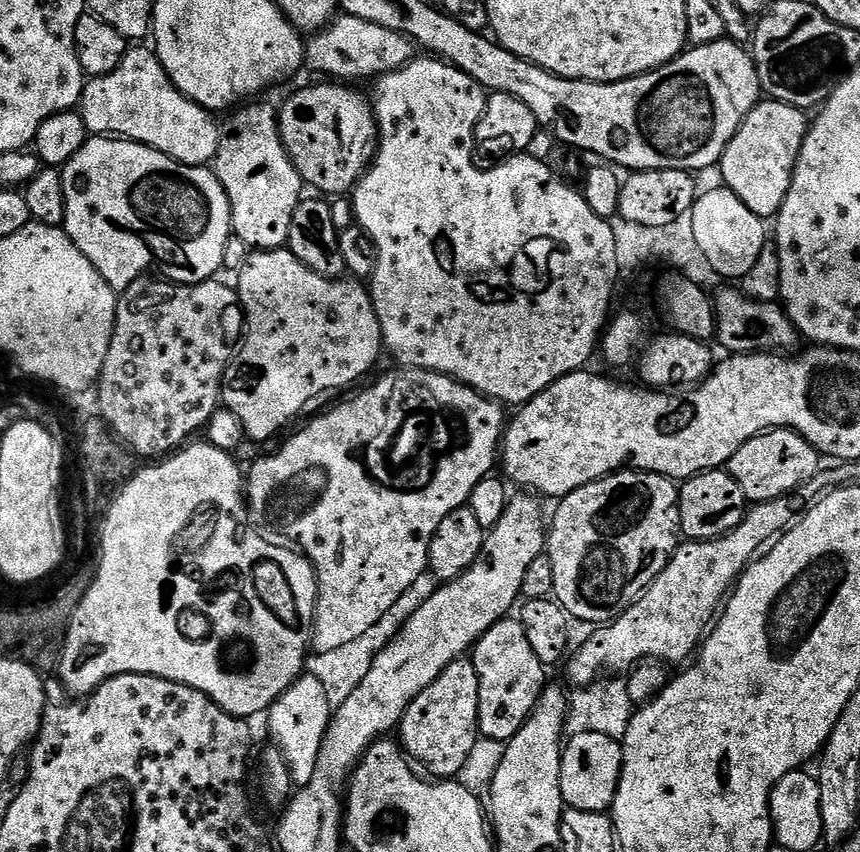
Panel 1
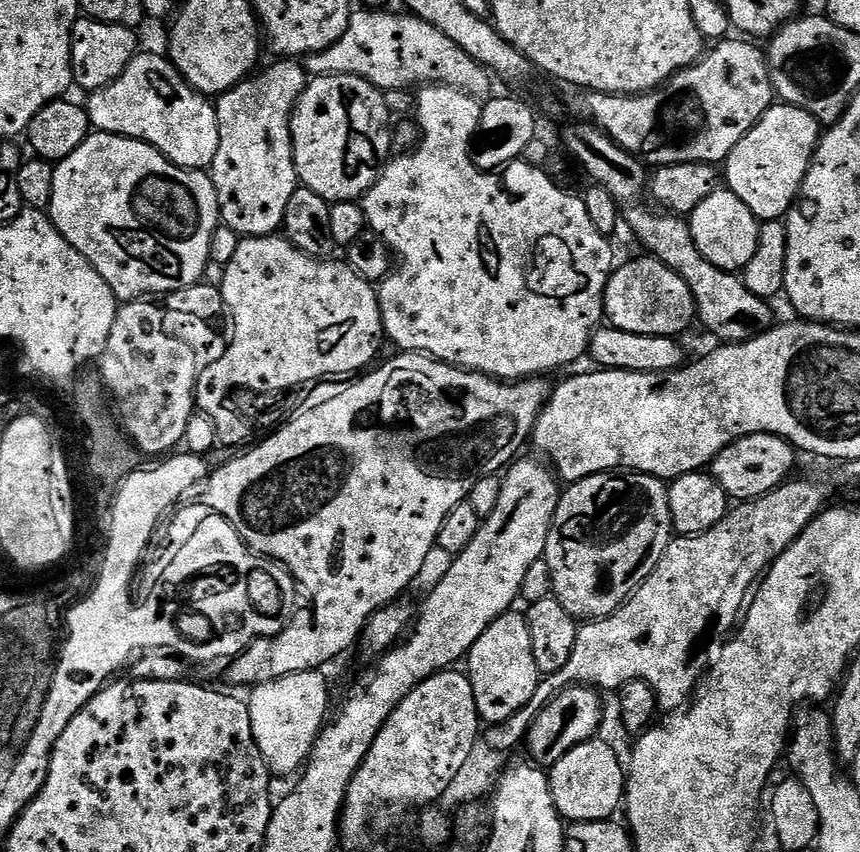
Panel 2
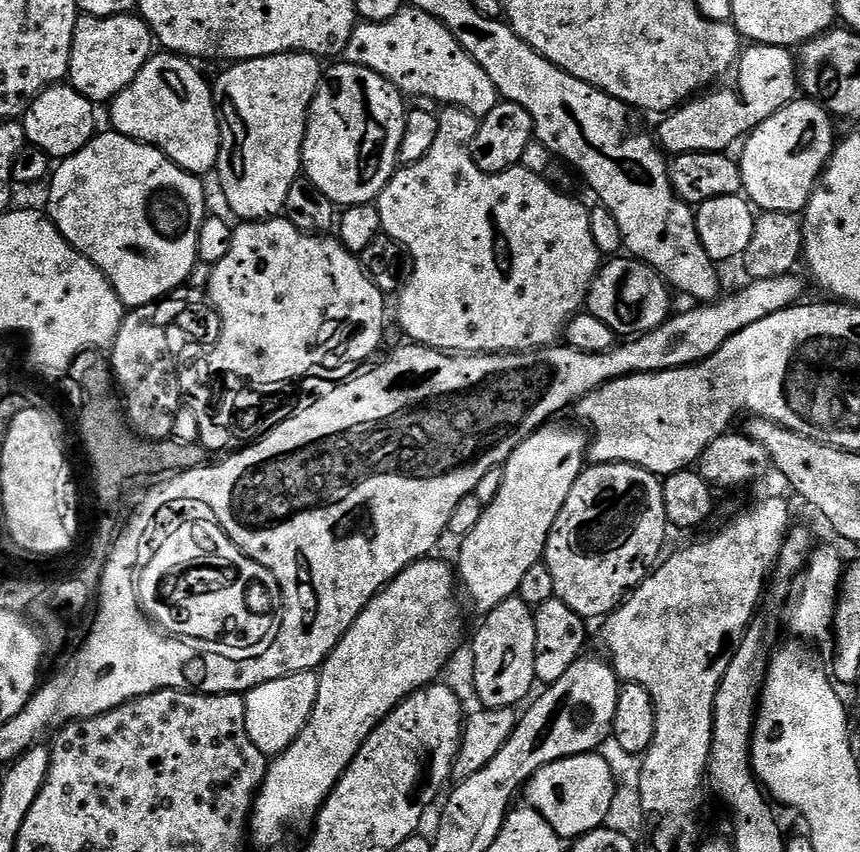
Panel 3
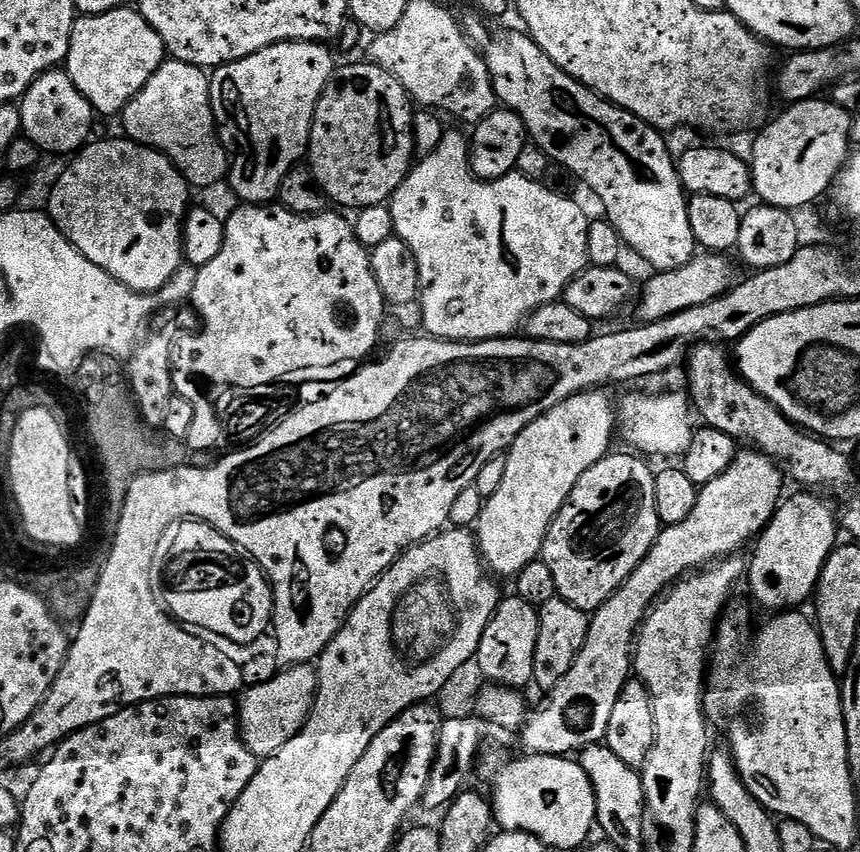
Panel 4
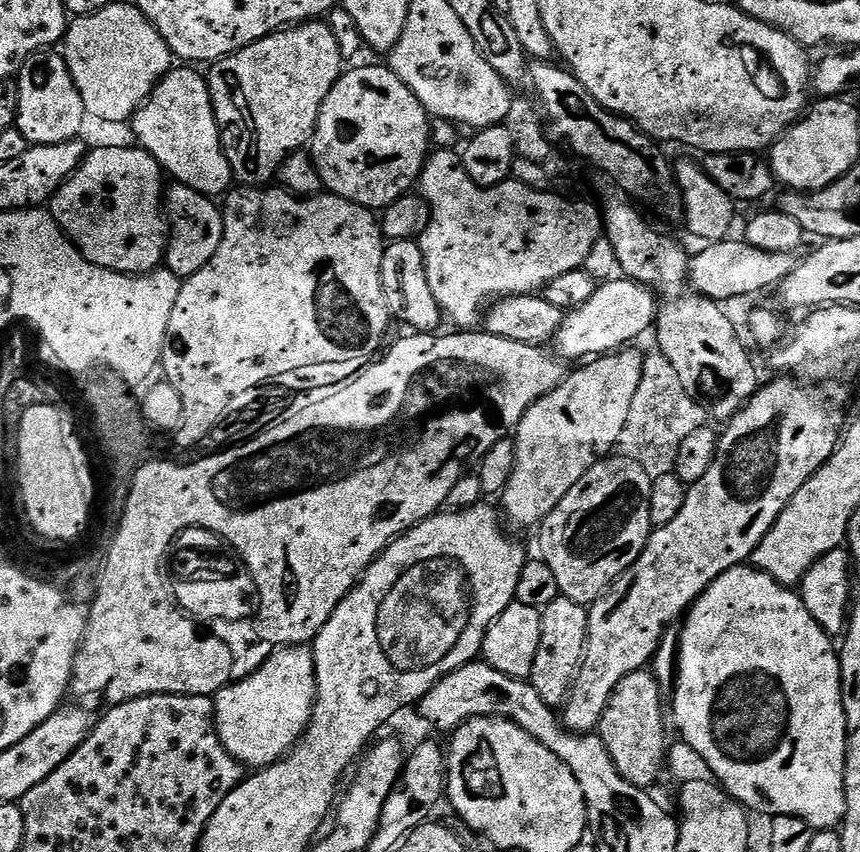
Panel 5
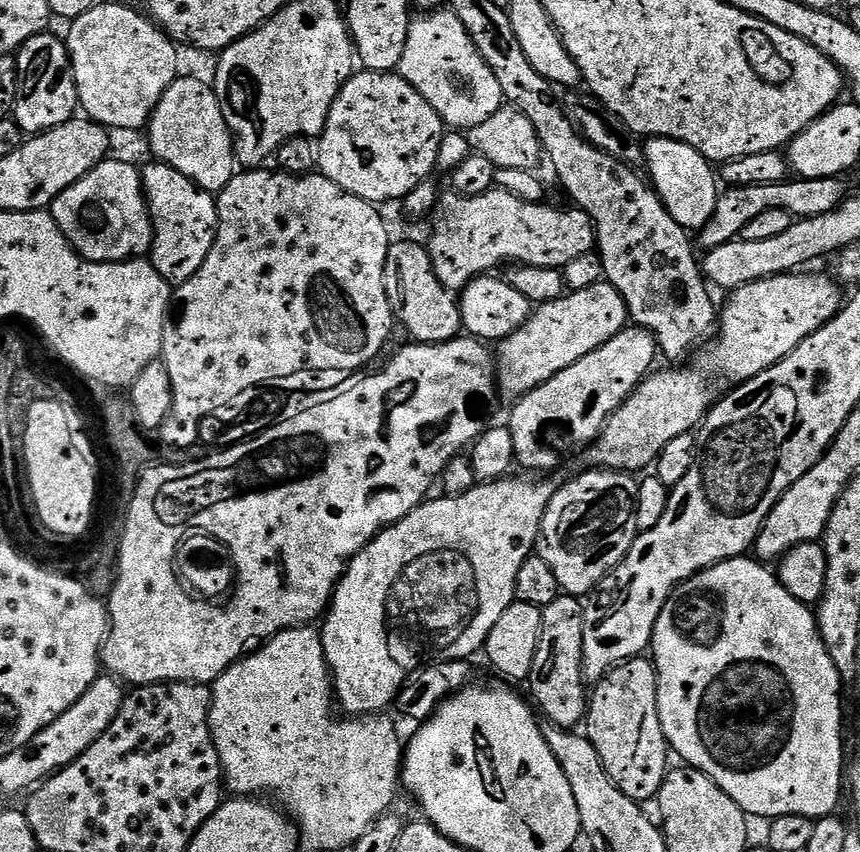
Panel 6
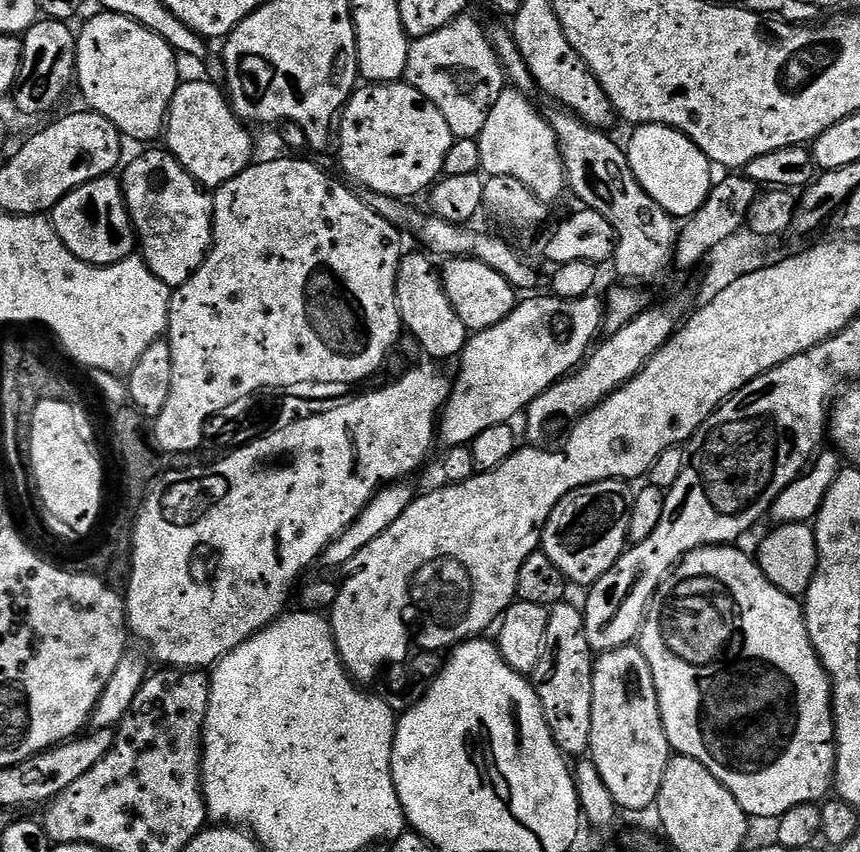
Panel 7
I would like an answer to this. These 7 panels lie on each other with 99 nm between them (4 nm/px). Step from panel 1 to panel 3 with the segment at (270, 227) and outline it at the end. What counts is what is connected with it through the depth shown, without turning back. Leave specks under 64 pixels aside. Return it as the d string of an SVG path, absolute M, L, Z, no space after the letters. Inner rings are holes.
M283 52L273 56L263 56L253 60L242 60L233 63L217 80L212 84L212 101L216 107L216 117L220 123L220 161L216 163L215 171L220 172L220 188L224 191L224 200L228 203L228 208L240 222L249 220L270 220L279 217L284 210L286 194L290 194L290 186L301 175L302 161L304 159L304 135L308 125L308 111L312 105L312 99L316 97L316 91L320 88L322 79L321 57L311 56L309 52Z

